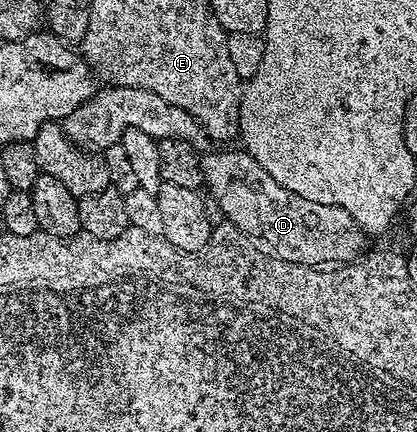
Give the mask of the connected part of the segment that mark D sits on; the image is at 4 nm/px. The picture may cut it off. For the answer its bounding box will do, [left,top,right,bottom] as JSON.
[201,148,368,268]

